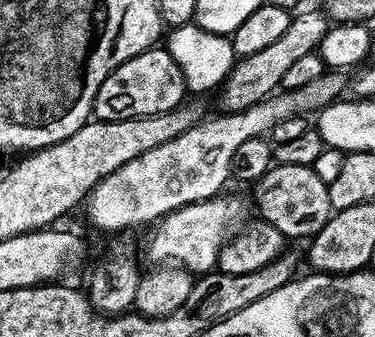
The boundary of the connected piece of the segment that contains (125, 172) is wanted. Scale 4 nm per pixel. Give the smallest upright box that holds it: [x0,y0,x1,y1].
[86,70,346,234]

